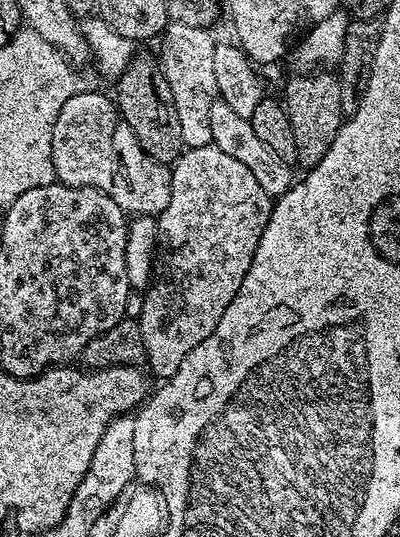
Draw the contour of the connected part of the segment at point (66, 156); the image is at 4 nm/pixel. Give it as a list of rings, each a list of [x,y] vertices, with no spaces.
[[[79,91],[60,107],[56,123],[52,127],[52,163],[55,178],[73,189],[114,188],[114,176],[118,170],[118,156],[114,150],[114,132],[120,124],[120,114],[115,102],[102,93]]]

